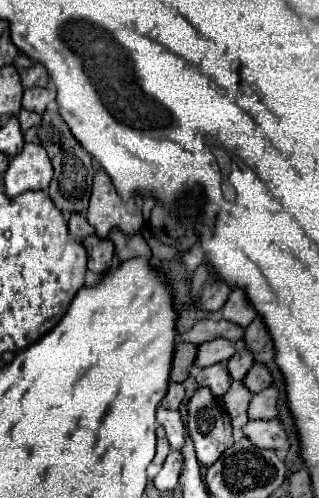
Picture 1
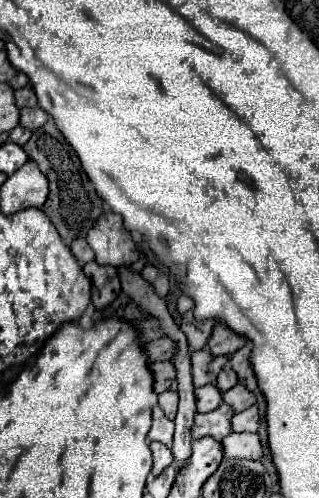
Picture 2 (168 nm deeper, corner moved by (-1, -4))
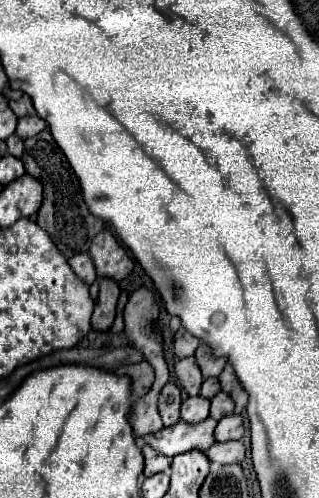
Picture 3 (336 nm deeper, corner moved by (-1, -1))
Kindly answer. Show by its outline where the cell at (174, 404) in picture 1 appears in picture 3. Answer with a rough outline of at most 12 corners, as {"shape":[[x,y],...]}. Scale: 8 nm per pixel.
{"shape":[[167,383],[159,395],[165,427],[179,421],[179,389]]}

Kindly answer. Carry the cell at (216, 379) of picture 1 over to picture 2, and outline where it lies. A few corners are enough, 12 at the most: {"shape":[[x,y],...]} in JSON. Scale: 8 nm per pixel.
{"shape":[[213,384],[197,388],[197,412],[211,412],[221,404]]}

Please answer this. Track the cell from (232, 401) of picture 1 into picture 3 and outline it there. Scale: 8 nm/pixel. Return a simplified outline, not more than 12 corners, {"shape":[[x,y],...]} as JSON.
{"shape":[[179,421],[143,439],[161,455],[191,449],[215,443],[217,421],[199,425]]}

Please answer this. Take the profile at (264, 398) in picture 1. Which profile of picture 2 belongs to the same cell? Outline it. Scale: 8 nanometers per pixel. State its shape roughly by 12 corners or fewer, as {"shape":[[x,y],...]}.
{"shape":[[251,406],[231,418],[233,432],[257,432],[259,412]]}

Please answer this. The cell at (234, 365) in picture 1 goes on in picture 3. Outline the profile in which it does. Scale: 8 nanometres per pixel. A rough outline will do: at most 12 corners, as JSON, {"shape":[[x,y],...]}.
{"shape":[[209,377],[203,381],[201,395],[211,399],[221,391],[219,379]]}

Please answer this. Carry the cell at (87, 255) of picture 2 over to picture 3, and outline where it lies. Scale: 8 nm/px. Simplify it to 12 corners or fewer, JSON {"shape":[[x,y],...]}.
{"shape":[[77,253],[69,259],[83,281],[95,281],[95,265],[89,253]]}

